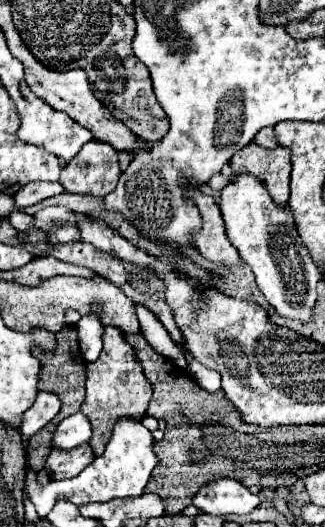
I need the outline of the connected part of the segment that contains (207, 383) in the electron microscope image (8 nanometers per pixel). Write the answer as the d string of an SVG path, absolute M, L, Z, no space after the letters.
M192 361L188 365L188 371L192 375L192 379L206 391L218 391L220 389L220 375L216 371L210 371L206 367L202 367L200 363Z

